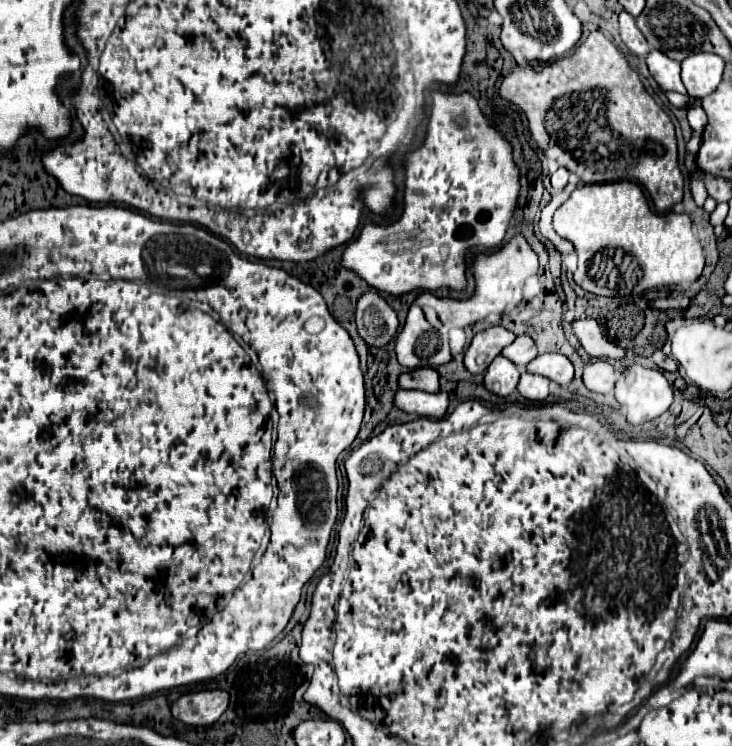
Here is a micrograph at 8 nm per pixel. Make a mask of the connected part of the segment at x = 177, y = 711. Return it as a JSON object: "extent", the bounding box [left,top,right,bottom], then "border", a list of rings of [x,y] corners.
{"extent":[172,689,228,725],"border":[[[222,689],[190,691],[180,695],[172,705],[174,719],[186,725],[212,725],[228,707],[228,693]]]}

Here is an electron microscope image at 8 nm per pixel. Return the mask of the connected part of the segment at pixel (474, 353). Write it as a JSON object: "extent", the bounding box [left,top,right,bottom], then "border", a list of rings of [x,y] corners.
{"extent":[464,325,516,373],"border":[[[500,325],[476,333],[464,355],[466,369],[470,373],[484,373],[488,369],[488,365],[494,361],[494,357],[498,357],[500,351],[506,345],[510,345],[514,339],[516,339],[516,335]]]}

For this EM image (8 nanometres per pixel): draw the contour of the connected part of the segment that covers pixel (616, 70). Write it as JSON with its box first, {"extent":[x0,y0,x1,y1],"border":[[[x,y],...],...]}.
{"extent":[498,31,684,213],"border":[[[592,31],[588,39],[574,49],[572,55],[546,63],[542,71],[534,71],[528,65],[516,69],[502,81],[498,93],[500,99],[510,101],[526,115],[532,139],[540,145],[540,149],[544,149],[546,157],[576,173],[584,183],[618,179],[638,181],[648,189],[658,213],[666,213],[682,201],[684,179],[678,169],[674,123],[668,113],[648,95],[646,87],[642,85],[638,73],[630,67],[624,53],[610,39],[606,39],[604,33]]]}

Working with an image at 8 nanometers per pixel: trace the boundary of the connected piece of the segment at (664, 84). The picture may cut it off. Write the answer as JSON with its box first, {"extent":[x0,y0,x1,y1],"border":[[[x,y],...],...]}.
{"extent":[646,51,686,93],"border":[[[650,51],[646,55],[646,65],[650,69],[650,75],[656,79],[660,89],[674,89],[678,93],[686,93],[686,87],[680,81],[680,63],[666,57],[664,53]]]}

